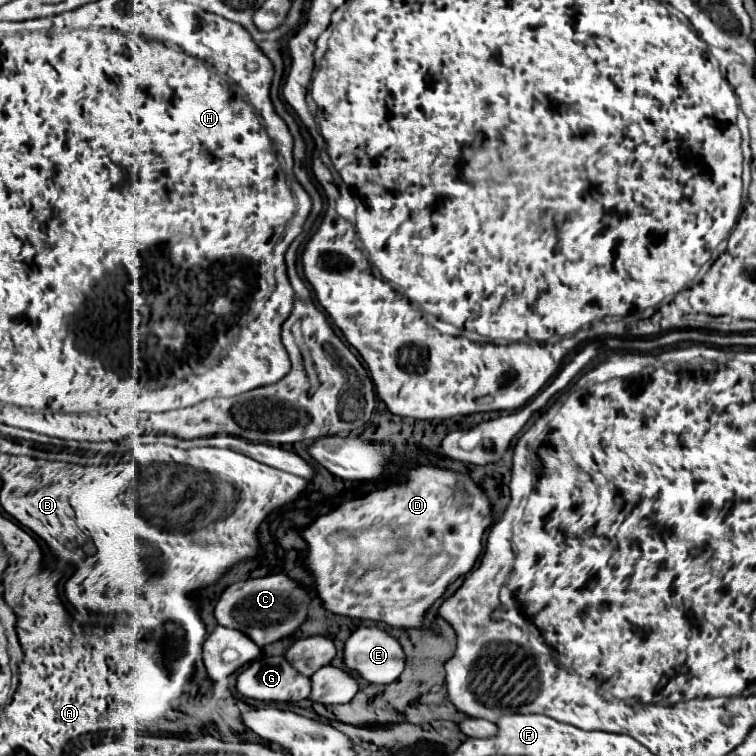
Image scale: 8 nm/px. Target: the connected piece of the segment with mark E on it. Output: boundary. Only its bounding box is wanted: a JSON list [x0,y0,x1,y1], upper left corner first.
[343,625,405,685]

